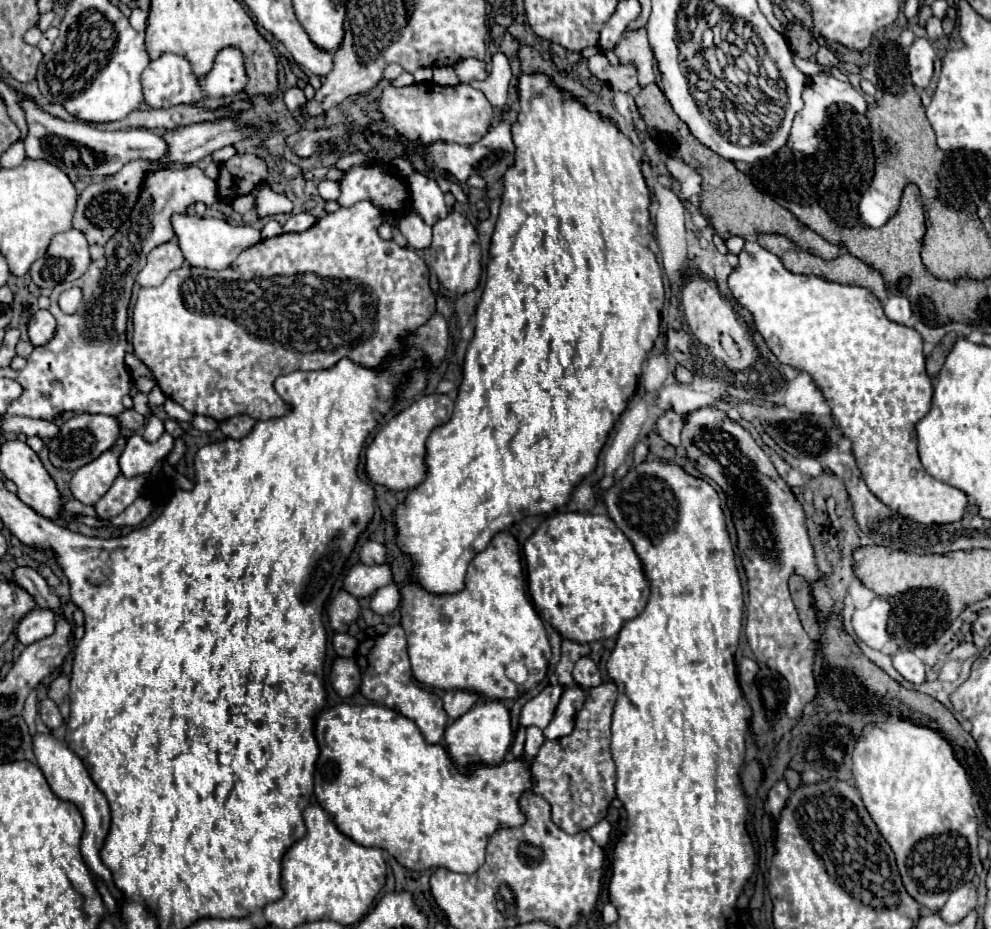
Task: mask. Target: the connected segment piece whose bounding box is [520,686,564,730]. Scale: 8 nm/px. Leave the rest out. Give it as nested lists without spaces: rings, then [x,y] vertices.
[[[546,686],[538,696],[528,700],[522,708],[520,724],[526,726],[526,728],[528,726],[538,726],[538,728],[544,730],[554,716],[554,710],[558,706],[562,690],[564,690],[562,686]]]

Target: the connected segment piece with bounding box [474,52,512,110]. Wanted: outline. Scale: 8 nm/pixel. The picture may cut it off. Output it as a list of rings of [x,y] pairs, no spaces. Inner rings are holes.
[[[498,52],[494,58],[494,68],[488,74],[488,78],[484,82],[476,82],[474,86],[478,90],[484,92],[484,96],[488,98],[488,102],[498,108],[498,110],[506,110],[506,100],[508,100],[508,86],[510,86],[510,64],[508,64],[508,56]]]

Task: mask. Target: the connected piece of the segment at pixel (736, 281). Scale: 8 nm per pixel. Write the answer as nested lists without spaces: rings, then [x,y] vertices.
[[[746,240],[744,244],[744,250],[740,252],[740,264],[738,268],[730,274],[728,278],[728,288],[732,292],[732,296],[746,308],[752,312],[754,316],[754,324],[756,324],[756,330],[762,334],[762,338],[766,340],[768,348],[774,352],[774,356],[782,362],[782,364],[790,364],[792,368],[798,368],[798,370],[804,370],[812,376],[814,384],[822,390],[822,394],[826,396],[830,408],[832,408],[832,416],[838,420],[844,436],[848,436],[852,440],[852,450],[854,450],[854,456],[856,456],[856,462],[858,462],[858,468],[868,484],[868,488],[872,490],[872,494],[876,498],[880,498],[886,506],[890,506],[894,512],[900,512],[902,516],[908,516],[920,524],[948,524],[948,522],[958,522],[962,520],[966,508],[968,508],[968,496],[958,490],[958,488],[952,488],[950,484],[946,482],[940,482],[936,478],[932,478],[920,464],[920,458],[918,458],[918,452],[916,452],[916,422],[920,418],[926,416],[926,412],[930,410],[930,400],[932,400],[932,380],[928,378],[926,374],[926,366],[924,366],[924,352],[922,352],[922,336],[914,330],[914,328],[908,328],[908,326],[902,326],[902,324],[896,324],[892,320],[888,320],[884,316],[884,310],[882,310],[882,304],[880,300],[876,300],[876,296],[872,292],[868,292],[868,288],[862,288],[862,286],[848,286],[848,284],[838,284],[838,282],[830,282],[830,280],[824,280],[824,278],[818,278],[818,276],[804,276],[804,274],[792,274],[790,270],[786,270],[780,262],[780,258],[772,252],[768,252],[766,248],[762,248],[756,240]]]

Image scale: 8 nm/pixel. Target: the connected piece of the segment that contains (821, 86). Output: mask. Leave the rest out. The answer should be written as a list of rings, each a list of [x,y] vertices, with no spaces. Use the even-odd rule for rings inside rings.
[[[816,74],[808,78],[808,88],[804,88],[802,92],[802,100],[804,106],[802,110],[796,114],[794,124],[792,124],[792,148],[800,154],[814,154],[814,148],[818,144],[818,132],[822,128],[822,120],[824,120],[824,110],[828,108],[828,104],[852,104],[856,108],[856,112],[864,114],[866,112],[866,100],[860,88],[852,86],[850,82],[842,82],[830,74]]]

